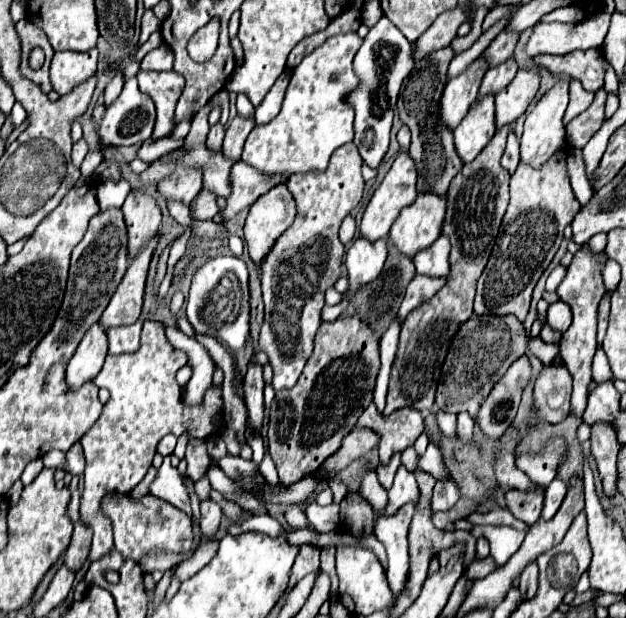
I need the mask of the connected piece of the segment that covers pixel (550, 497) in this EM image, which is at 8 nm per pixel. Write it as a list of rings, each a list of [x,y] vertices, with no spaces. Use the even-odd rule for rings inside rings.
[[[559,479],[551,481],[551,485],[545,489],[545,503],[543,503],[543,513],[541,513],[543,519],[551,519],[557,513],[557,509],[561,507],[565,499],[565,493],[567,493],[567,485],[563,481]]]

